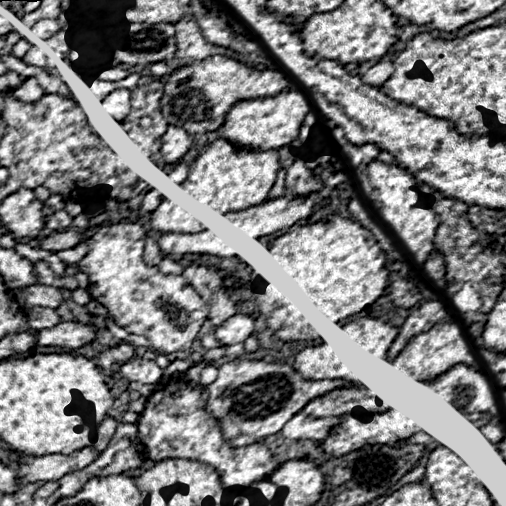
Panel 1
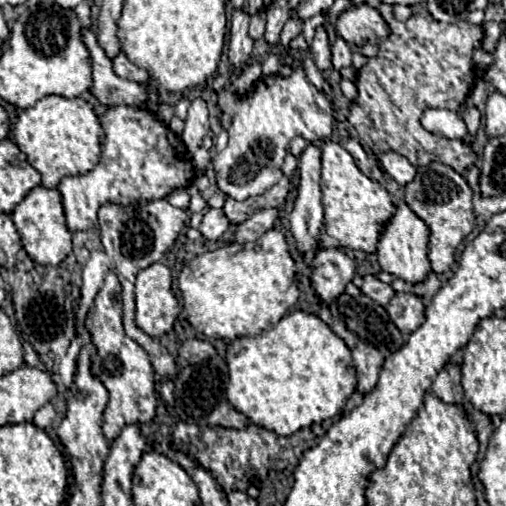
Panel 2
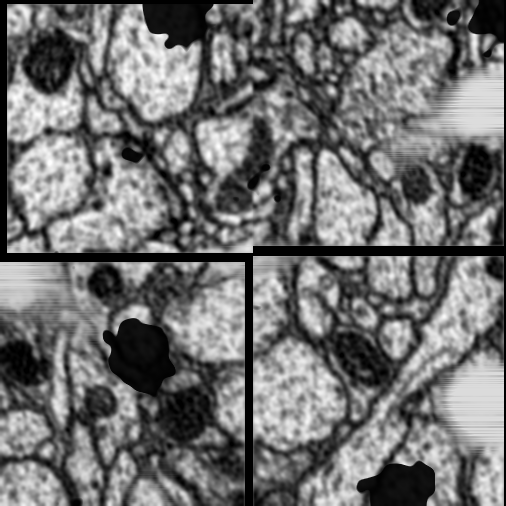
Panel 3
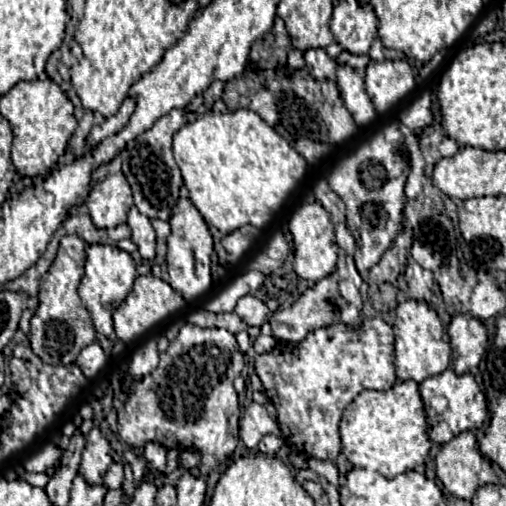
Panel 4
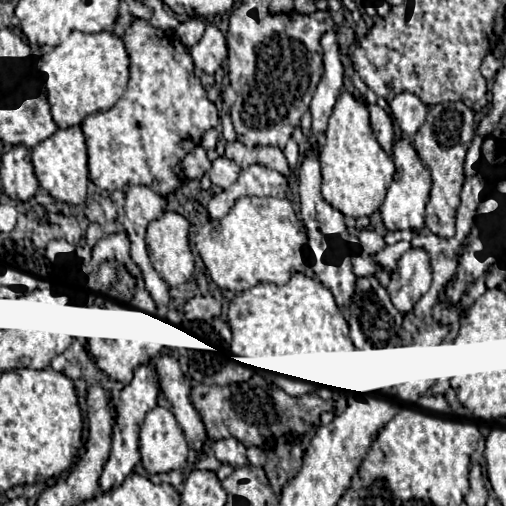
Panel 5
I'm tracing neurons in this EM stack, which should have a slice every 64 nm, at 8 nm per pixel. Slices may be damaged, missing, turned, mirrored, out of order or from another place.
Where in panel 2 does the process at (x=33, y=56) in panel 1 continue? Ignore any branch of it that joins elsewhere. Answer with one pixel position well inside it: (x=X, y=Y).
(x=505, y=79)

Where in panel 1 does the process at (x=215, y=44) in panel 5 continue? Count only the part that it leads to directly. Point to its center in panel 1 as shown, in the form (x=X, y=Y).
(x=147, y=371)

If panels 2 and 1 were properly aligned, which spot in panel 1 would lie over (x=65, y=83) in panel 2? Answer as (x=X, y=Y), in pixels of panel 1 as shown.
(x=121, y=497)

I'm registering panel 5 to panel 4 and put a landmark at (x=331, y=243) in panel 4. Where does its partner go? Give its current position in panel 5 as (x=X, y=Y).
(x=152, y=255)

